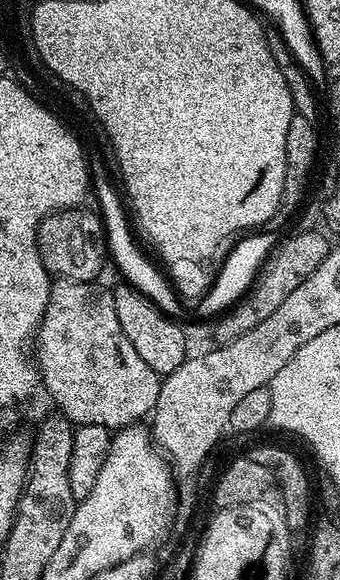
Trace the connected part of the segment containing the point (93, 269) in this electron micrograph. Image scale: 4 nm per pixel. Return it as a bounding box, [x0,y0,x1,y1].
[36,208,109,282]

